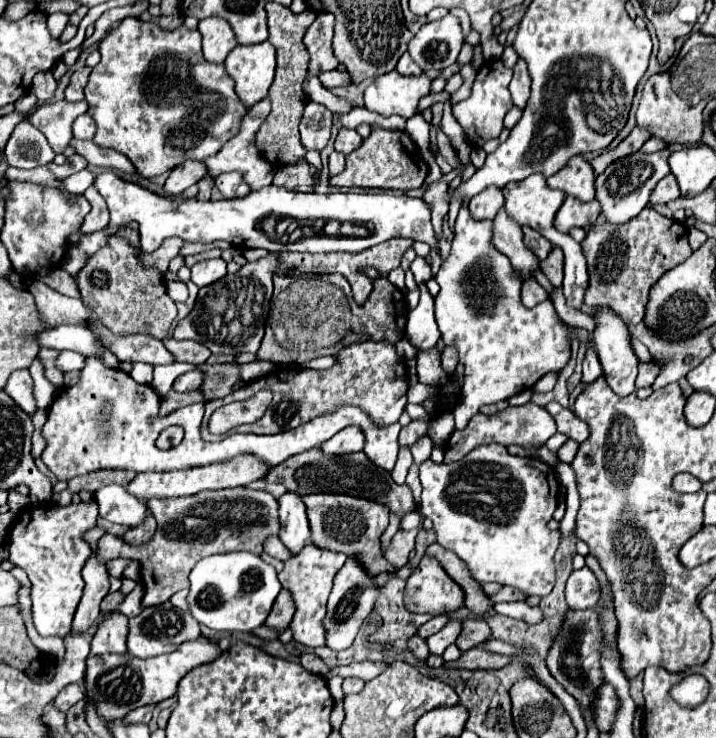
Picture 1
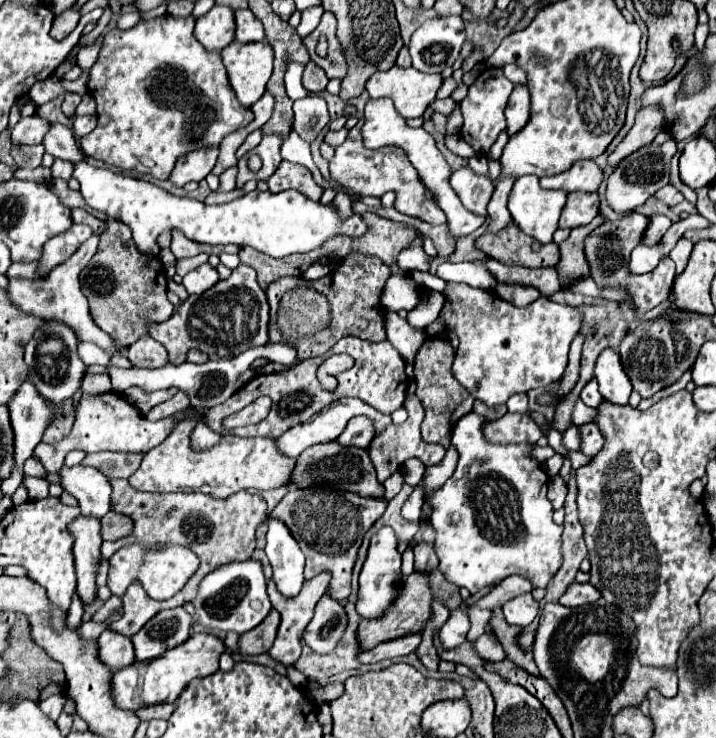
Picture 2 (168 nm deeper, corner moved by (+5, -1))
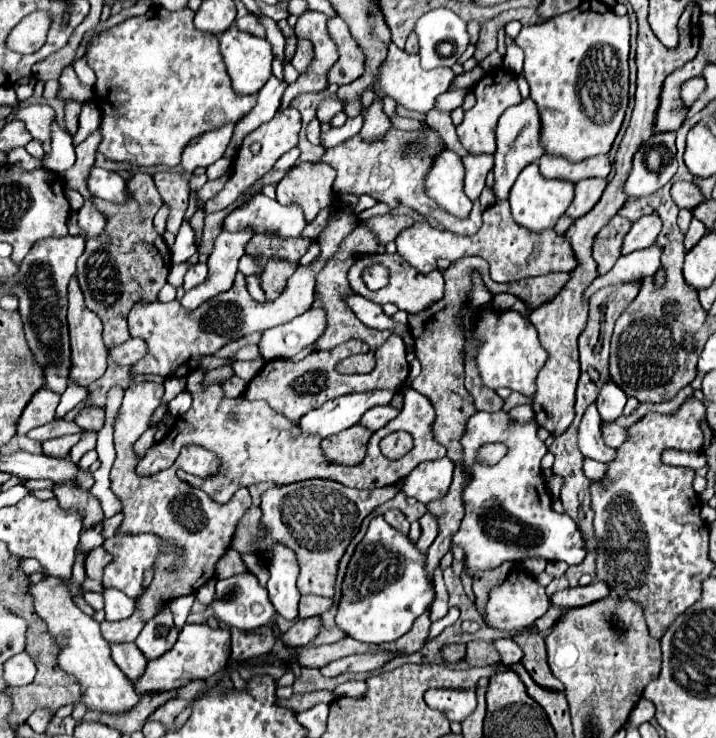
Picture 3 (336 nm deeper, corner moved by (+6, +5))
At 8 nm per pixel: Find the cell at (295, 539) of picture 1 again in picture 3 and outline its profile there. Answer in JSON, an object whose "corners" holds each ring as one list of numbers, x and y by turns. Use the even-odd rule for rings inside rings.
{"corners":[[276,544,272,554,274,556,268,562,270,580,266,584,270,602,282,618,294,620,298,616,298,600,300,600,300,592,296,588,296,576,298,576,296,556,290,548,282,544]]}

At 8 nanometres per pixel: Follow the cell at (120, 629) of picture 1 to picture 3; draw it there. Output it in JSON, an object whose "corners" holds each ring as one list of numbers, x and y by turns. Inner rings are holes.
{"corners":[[130,642,130,644,112,644,110,648,112,648,112,658,118,664,118,668,132,682,136,682,144,674,144,668,148,664,148,660,140,652,140,648,134,642]]}

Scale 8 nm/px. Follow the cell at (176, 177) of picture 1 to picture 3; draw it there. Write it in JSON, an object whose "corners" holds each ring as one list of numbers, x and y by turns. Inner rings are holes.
{"corners":[[224,124,216,130,204,132,192,140,182,154,182,166,186,172,194,172,200,166,210,166,224,156,224,150,234,134,234,124]]}

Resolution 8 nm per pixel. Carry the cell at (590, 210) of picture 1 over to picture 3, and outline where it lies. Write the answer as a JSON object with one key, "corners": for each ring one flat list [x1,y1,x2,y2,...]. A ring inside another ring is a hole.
{"corners":[[586,178,586,180,576,182,576,196,574,196,574,202,566,210,566,216,576,220,588,214,594,208,594,204,600,200,606,184,608,184,606,178]]}

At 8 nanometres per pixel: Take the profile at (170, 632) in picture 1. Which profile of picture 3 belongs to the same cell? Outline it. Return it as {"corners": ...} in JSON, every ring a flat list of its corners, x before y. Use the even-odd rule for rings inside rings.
{"corners":[[164,608,160,614,156,614,152,620,148,620,136,638,136,646,142,650,142,654,148,660,154,660,162,654,166,654,174,642,178,640,178,630,174,628,170,608]]}

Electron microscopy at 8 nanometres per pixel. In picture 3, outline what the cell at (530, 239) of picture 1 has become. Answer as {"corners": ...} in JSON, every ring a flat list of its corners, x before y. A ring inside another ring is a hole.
{"corners":[[506,200,492,204,484,210,484,224,474,236,460,236,448,230,430,226,428,222,414,222,410,228,396,238,398,254,406,258,418,272,432,272,438,268,438,260,446,258,456,262,464,256,480,256,490,264,490,278,494,282,516,282,522,278,532,278,548,272,572,272,578,264,568,240,556,234,554,228,544,232,528,232,528,228,516,224,510,214]]}

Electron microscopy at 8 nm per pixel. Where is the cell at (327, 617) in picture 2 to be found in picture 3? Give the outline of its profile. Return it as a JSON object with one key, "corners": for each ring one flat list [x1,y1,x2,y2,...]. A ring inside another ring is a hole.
{"corners":[[314,616,314,618,306,618,306,620,296,620,294,626,284,632,280,636,280,640,284,642,284,646,292,646,292,648,298,648,298,646,308,646,316,634,320,630,320,616]]}

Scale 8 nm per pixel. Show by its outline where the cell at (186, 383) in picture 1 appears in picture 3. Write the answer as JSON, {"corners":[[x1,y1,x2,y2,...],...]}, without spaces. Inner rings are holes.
{"corners":[[132,382,126,390,120,412,114,420,114,444,116,444,116,460,110,472,112,492,124,506,124,522,120,534,156,534,164,542,172,546,170,552,158,554,156,566,160,572,154,572,154,580,146,594,140,596,136,612,118,622,102,622,102,636,108,644,134,642,140,634,142,626,154,616,156,608,164,602,172,602,178,596,196,592,202,584,214,578,216,562,228,552,236,526,244,512,250,508,248,488,236,490,232,500,226,504,216,504,206,492,200,488,182,482,174,470,158,472,156,476,136,476,136,462,140,460,134,452,136,440,148,428,152,412,160,406,160,398,164,394,162,384,154,382]]}

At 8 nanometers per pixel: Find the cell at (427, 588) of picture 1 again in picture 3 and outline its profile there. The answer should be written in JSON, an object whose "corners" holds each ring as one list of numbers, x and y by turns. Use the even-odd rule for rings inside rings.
{"corners":[[426,512,426,514,420,518,420,524,422,524,422,536,420,536,420,540,416,542,416,546,418,546,420,552,426,552,428,546,430,546,430,544,434,542,434,538,438,536,438,522,436,522,436,518,434,518,430,512]]}

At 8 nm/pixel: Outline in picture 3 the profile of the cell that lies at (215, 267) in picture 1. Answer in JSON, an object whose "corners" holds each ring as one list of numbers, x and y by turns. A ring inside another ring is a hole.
{"corners":[[198,262,196,266,192,266,192,268,186,272,186,276,184,276,184,290,192,290,194,286,202,284,202,282,206,280,206,274,208,274,206,264]]}

